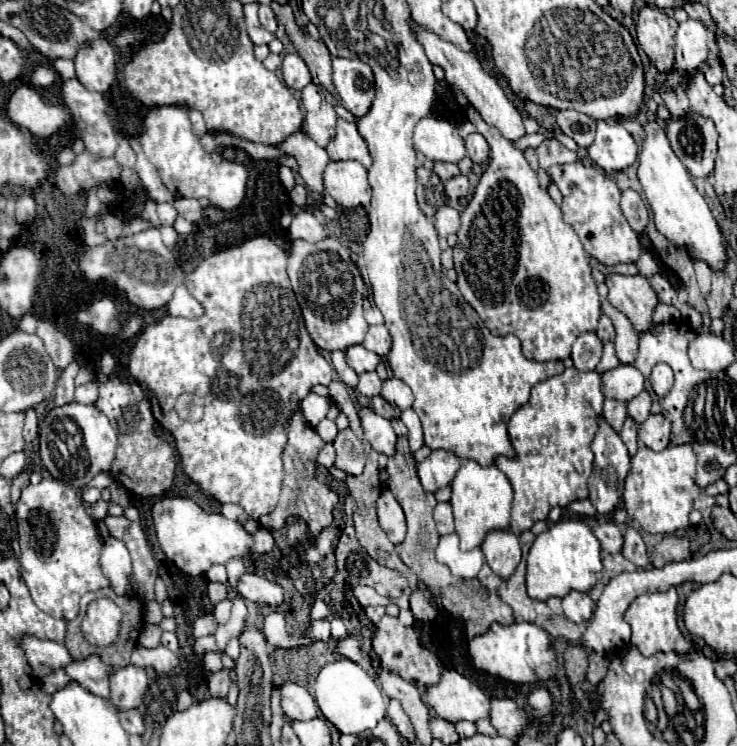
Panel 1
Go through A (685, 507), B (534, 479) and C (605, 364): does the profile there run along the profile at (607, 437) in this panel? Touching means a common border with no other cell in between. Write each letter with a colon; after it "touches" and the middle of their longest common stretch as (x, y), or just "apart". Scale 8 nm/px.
A: touches (623, 482)
B: touches (593, 455)
C: apart

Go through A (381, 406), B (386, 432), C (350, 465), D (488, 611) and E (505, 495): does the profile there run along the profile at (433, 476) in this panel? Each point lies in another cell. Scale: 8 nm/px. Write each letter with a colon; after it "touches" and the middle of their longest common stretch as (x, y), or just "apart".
A: apart
B: apart
C: apart
D: touches (419, 480)
E: touches (456, 474)

